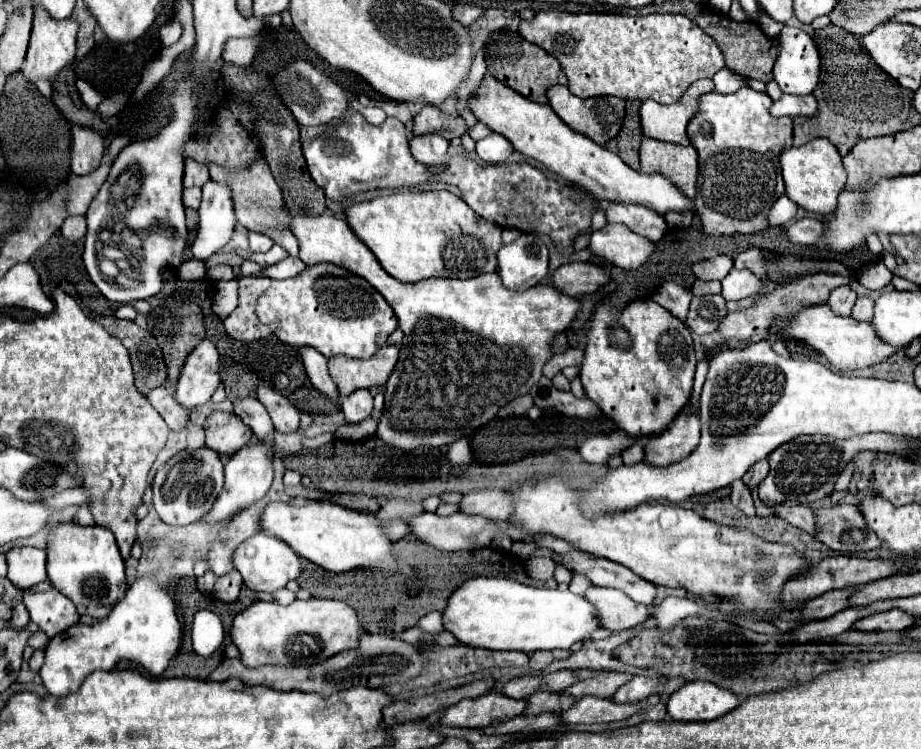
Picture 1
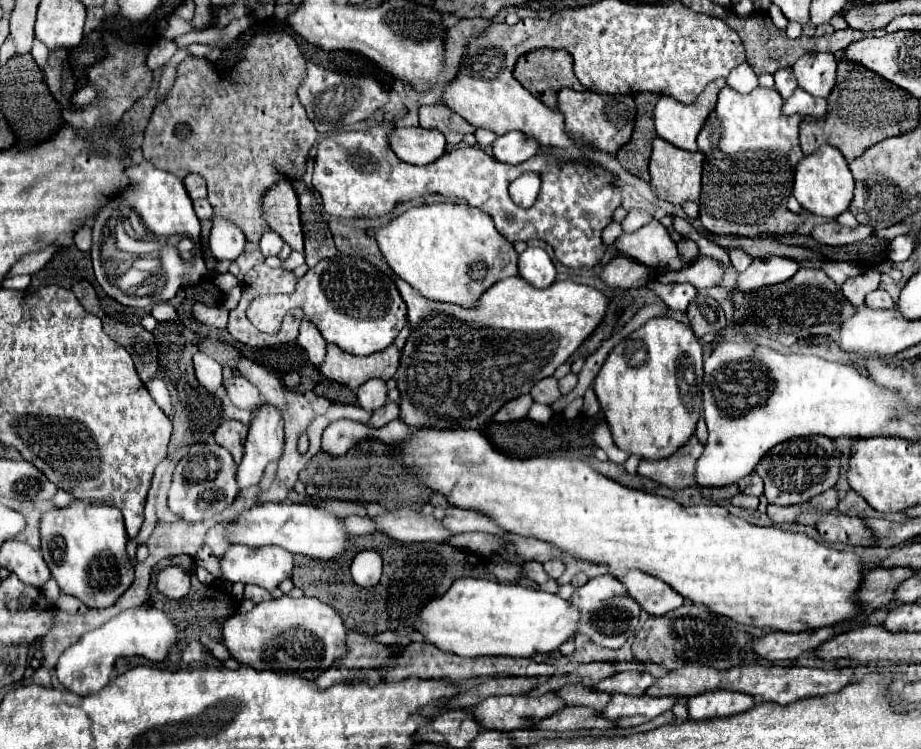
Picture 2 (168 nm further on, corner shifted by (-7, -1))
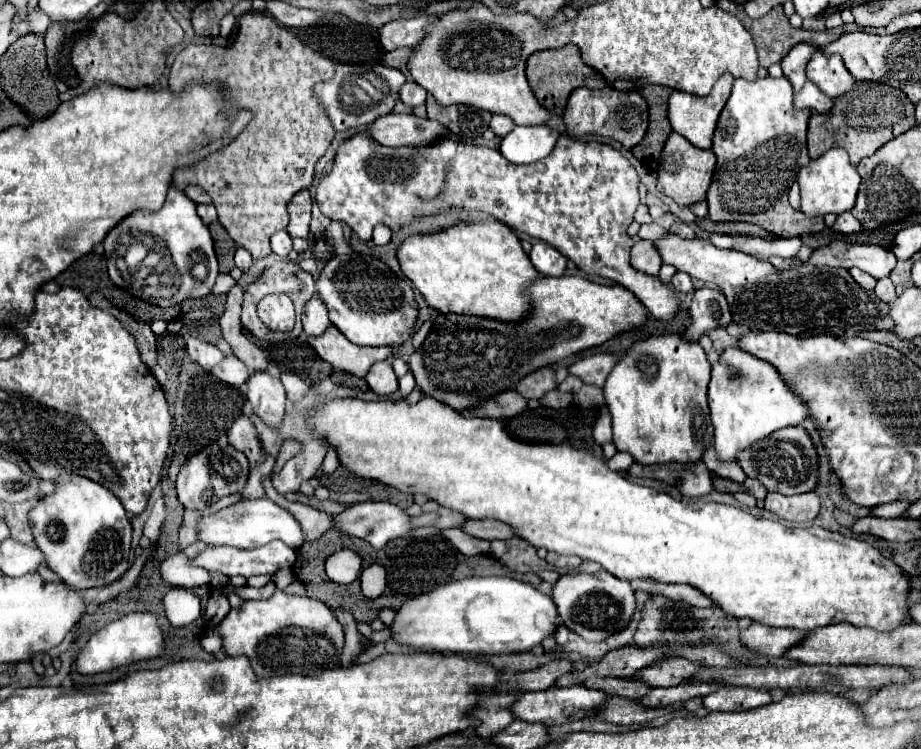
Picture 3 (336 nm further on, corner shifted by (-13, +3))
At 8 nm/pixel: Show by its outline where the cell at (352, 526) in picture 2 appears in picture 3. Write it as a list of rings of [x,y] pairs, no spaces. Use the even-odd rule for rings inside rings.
[[[270,478],[264,480],[264,488],[266,488],[266,496],[270,500],[276,500],[282,508],[286,508],[302,524],[306,540],[318,540],[318,536],[322,536],[326,530],[334,528],[334,516],[330,516],[326,512],[318,512],[318,510],[314,510],[306,504],[300,504],[300,502],[288,502],[282,494],[272,490]]]

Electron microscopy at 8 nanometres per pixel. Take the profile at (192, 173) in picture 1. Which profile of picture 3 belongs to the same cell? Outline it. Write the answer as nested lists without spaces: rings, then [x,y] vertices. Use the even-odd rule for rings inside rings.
[[[190,184],[184,192],[186,192],[186,196],[192,198],[196,204],[208,204],[208,202],[212,202],[210,194],[206,194],[206,192],[204,192],[200,186],[196,186],[196,184]]]

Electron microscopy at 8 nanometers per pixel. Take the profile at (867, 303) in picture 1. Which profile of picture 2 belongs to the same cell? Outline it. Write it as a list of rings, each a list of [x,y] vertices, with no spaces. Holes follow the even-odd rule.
[[[878,288],[878,290],[874,290],[866,296],[866,306],[872,308],[872,310],[886,310],[886,308],[896,306],[896,304],[894,304],[894,300],[890,298],[890,294],[886,290]]]

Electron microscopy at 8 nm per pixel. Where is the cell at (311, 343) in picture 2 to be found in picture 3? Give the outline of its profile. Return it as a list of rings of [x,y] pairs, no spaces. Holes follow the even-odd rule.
[[[314,296],[312,302],[308,302],[308,306],[304,308],[302,324],[304,324],[304,336],[308,336],[308,338],[322,336],[326,332],[326,328],[330,326],[328,310],[326,310],[324,302],[318,300],[318,296]]]

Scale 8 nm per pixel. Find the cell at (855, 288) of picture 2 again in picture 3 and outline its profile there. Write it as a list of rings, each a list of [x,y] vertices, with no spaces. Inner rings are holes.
[[[850,268],[850,274],[852,274],[852,278],[854,278],[864,290],[874,290],[876,280],[874,280],[870,274],[866,274],[866,272],[860,270],[860,268]]]

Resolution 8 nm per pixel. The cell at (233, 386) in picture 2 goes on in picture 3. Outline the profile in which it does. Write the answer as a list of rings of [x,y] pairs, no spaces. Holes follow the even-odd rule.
[[[236,356],[224,358],[224,364],[216,366],[216,370],[212,370],[212,374],[214,374],[218,380],[222,380],[222,382],[234,386],[234,388],[246,386],[248,378],[252,376],[252,372],[250,372],[250,370],[244,366],[244,362],[240,362]]]

